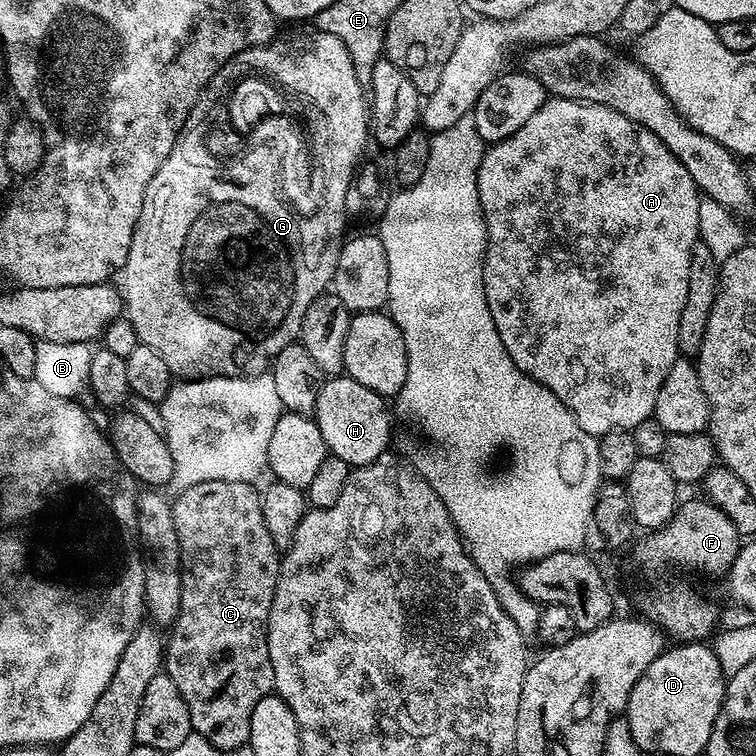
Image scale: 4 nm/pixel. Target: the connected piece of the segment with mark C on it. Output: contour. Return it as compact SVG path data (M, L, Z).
M211 480L198 482L198 486L190 486L185 492L179 493L172 500L174 514L174 530L178 530L178 546L180 547L180 577L182 578L182 598L178 618L173 622L170 635L166 640L163 667L166 674L178 686L178 694L186 702L190 710L190 722L195 735L206 738L215 748L243 748L250 738L250 714L254 714L254 706L262 702L262 698L273 695L274 666L270 662L268 649L268 615L270 606L274 602L274 590L280 573L281 553L274 546L274 538L270 538L270 530L266 530L266 518L262 514L261 493L256 492L255 483L226 482L225 480Z

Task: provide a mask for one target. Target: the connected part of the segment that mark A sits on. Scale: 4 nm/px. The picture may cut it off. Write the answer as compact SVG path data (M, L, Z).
M559 98L545 99L543 106L534 110L534 115L514 130L506 138L495 141L485 151L480 169L478 170L478 198L480 199L480 209L484 212L484 224L488 227L488 248L484 251L484 289L486 290L486 302L490 306L490 314L494 314L494 326L498 326L498 334L502 338L502 346L510 354L510 358L521 370L530 378L537 380L541 388L547 388L551 395L555 396L559 403L563 404L567 411L574 414L578 426L586 430L586 434L597 438L604 436L610 430L619 428L631 429L638 426L638 422L649 419L656 411L656 399L658 390L662 382L666 382L666 374L670 374L670 366L680 356L680 347L678 346L678 321L682 319L682 306L686 306L686 290L690 282L690 258L692 257L692 248L700 239L698 230L698 206L702 199L702 193L696 187L694 178L686 171L686 166L678 162L678 158L668 147L666 147L658 137L650 130L638 126L638 122L630 122L626 114L618 114L618 110L610 110L610 106L601 104L586 104L583 100L561 100Z

